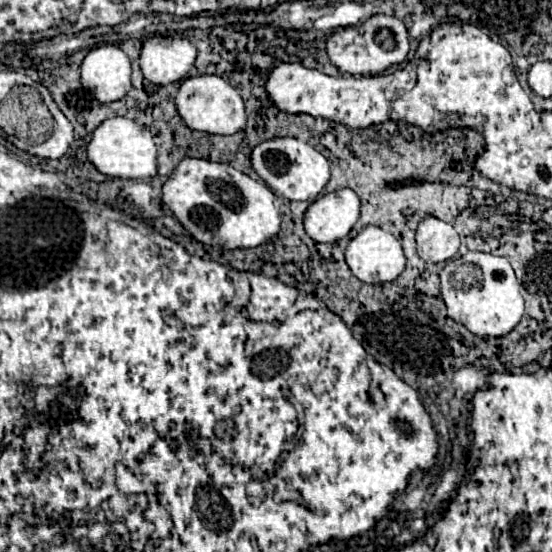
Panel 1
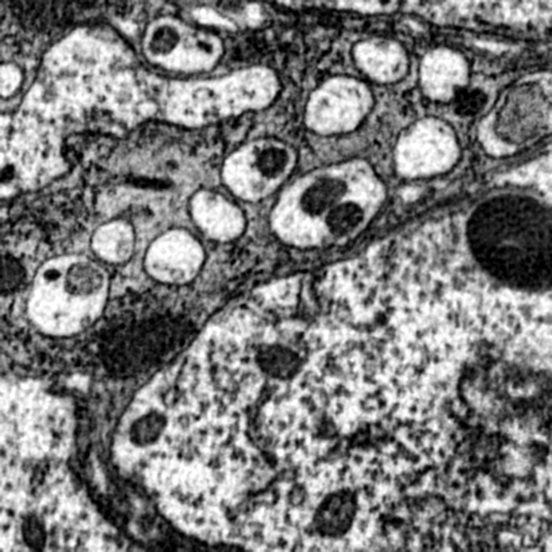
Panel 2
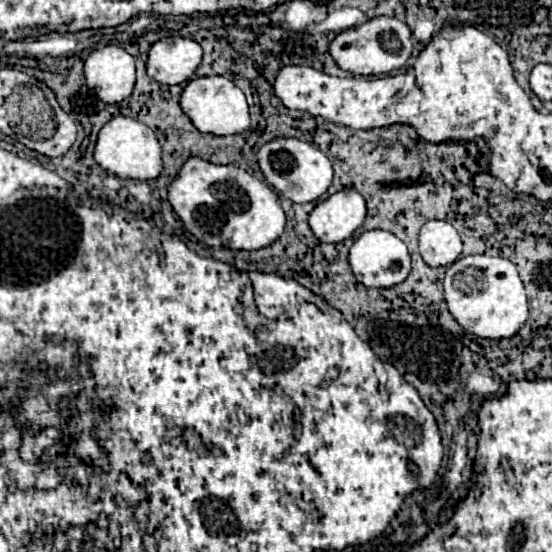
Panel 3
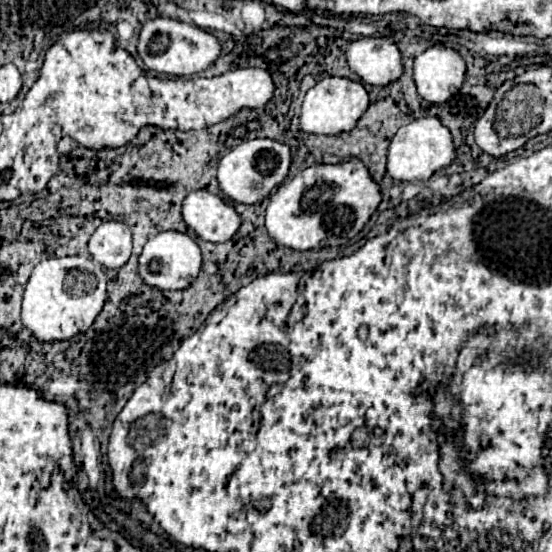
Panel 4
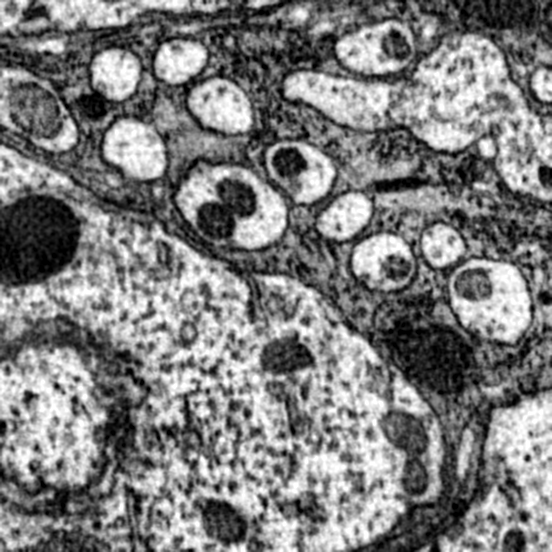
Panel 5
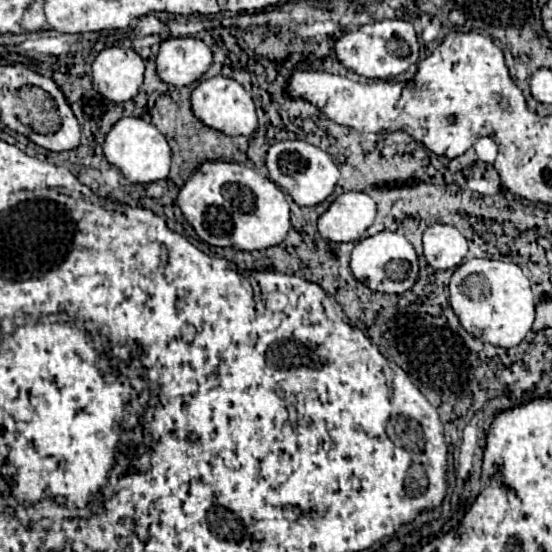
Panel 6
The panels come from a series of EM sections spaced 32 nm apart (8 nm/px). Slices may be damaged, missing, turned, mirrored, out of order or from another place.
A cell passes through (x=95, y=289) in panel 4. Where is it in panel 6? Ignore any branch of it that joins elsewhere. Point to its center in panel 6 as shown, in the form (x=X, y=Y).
(x=492, y=299)

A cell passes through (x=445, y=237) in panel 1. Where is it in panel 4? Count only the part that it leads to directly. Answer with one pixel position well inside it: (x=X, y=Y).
(x=110, y=245)

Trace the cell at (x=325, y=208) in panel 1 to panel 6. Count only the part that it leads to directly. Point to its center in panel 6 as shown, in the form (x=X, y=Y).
(x=347, y=219)

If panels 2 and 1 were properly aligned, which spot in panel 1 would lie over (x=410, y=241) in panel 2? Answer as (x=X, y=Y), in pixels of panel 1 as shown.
(x=141, y=241)

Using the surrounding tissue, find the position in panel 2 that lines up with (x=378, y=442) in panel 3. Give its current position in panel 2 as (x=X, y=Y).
(x=173, y=442)

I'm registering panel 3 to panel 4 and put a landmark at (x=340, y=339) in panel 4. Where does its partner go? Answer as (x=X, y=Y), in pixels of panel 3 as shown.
(x=211, y=339)

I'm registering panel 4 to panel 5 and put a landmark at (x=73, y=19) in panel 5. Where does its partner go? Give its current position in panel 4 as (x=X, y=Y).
(x=478, y=19)

